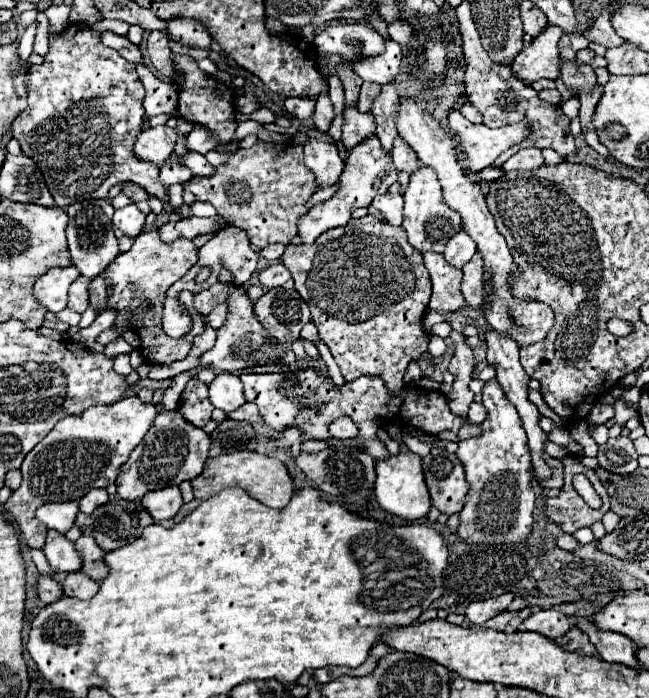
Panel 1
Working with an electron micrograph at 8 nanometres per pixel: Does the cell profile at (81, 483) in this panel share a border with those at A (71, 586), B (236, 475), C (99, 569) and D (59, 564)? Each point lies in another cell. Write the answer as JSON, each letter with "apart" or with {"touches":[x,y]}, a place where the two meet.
{"A":"apart","B":"apart","C":"apart","D":{"touches":[45,539]}}

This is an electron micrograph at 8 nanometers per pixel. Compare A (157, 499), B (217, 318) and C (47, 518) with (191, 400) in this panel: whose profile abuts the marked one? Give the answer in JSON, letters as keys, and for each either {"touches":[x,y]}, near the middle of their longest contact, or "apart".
{"A":"apart","B":"apart","C":"apart"}

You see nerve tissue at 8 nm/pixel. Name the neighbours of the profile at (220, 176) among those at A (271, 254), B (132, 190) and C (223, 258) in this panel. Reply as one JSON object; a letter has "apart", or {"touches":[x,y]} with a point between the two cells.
{"A":{"touches":[272,243]},"B":"apart","C":{"touches":[247,236]}}

